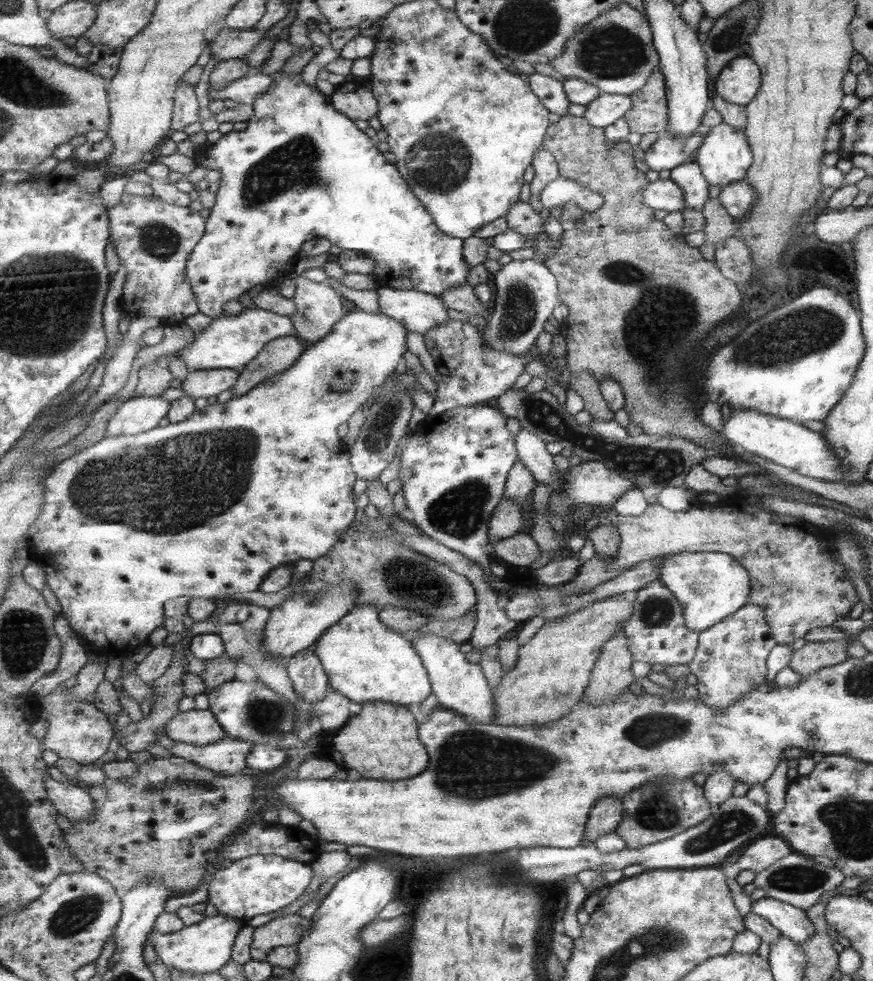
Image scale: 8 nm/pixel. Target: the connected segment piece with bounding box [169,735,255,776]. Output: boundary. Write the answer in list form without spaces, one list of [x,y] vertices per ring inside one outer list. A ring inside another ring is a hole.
[[[227,735],[223,740],[207,746],[175,741],[175,745],[169,749],[169,752],[173,756],[191,760],[201,768],[231,776],[248,767],[247,755],[254,746],[254,742],[231,738]]]

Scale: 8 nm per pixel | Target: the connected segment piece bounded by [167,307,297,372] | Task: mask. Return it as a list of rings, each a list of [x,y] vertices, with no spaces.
[[[258,307],[244,308],[236,315],[215,318],[213,324],[198,334],[195,343],[187,345],[183,351],[167,357],[169,365],[173,358],[185,362],[190,372],[197,370],[233,370],[243,372],[248,365],[264,351],[273,340],[289,337],[295,334],[296,328],[292,317],[281,316],[280,313]]]

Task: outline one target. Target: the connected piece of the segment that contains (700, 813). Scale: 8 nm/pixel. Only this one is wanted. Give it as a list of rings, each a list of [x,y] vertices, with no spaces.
[[[655,777],[624,796],[624,820],[616,832],[626,840],[631,850],[649,847],[686,832],[702,824],[710,815],[712,807],[705,796],[705,789],[692,779],[673,780],[669,777]]]

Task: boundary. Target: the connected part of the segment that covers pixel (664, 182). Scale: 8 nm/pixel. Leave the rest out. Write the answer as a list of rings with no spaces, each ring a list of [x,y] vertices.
[[[667,175],[649,184],[644,193],[645,202],[655,210],[670,213],[686,209],[685,191]]]

